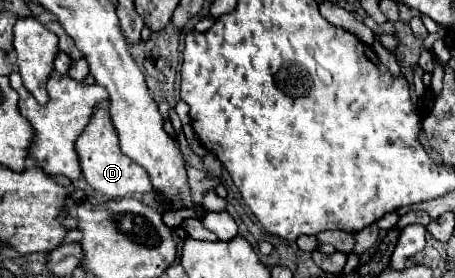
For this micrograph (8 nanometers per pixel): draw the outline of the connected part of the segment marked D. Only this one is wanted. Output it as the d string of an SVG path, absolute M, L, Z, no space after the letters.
M95 106L93 114L95 116L91 116L83 134L75 142L75 152L79 156L81 172L83 172L83 178L87 180L87 184L107 198L125 198L125 196L139 196L139 194L151 192L153 186L149 182L147 172L121 152L119 138L117 138L113 124L111 124L107 108Z

